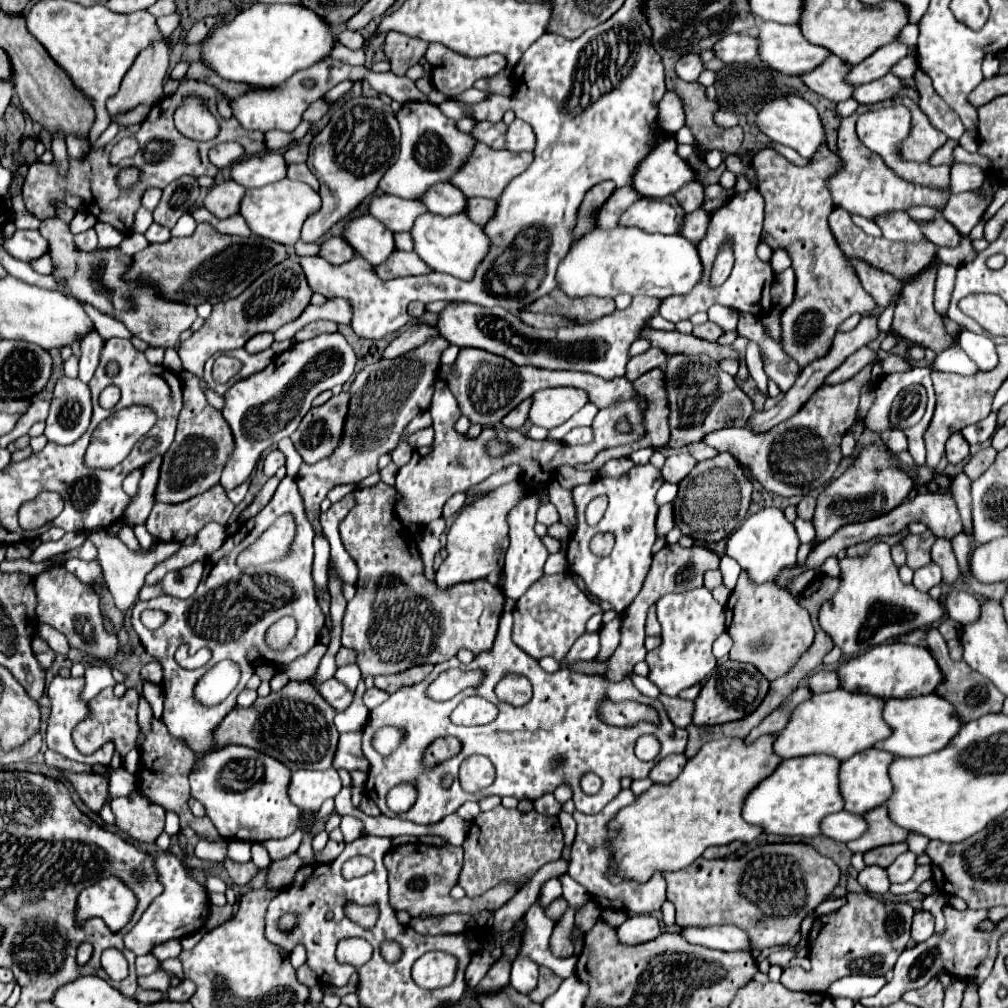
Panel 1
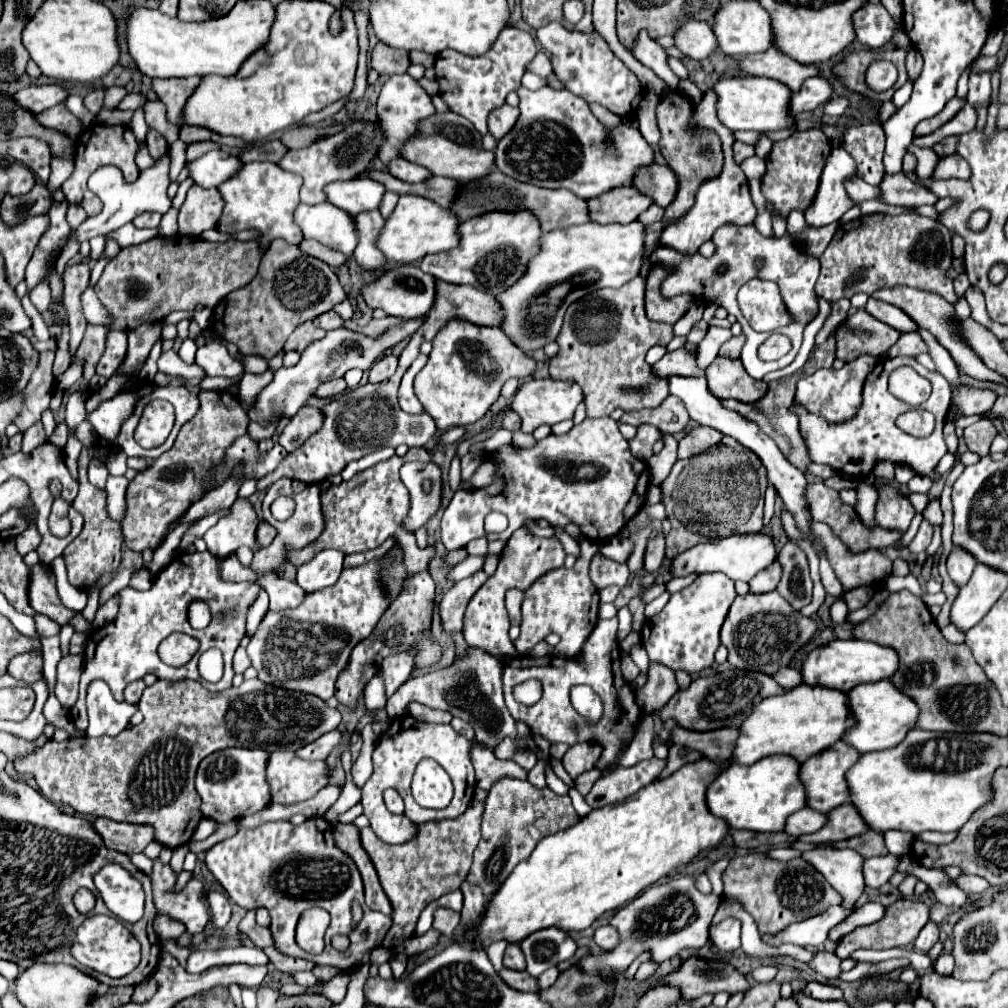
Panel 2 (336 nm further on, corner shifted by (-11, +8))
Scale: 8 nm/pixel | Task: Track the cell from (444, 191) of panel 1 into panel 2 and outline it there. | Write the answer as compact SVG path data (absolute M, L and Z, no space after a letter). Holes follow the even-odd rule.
M394 158L388 162L388 172L394 176L394 178L400 178L404 182L410 182L410 184L416 184L416 182L422 182L426 178L430 178L430 174L426 172L426 168L418 166L418 164L412 164L404 158Z

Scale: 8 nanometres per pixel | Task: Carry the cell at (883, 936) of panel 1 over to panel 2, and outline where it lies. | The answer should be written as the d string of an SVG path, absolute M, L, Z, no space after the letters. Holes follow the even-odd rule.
M898 900L892 906L886 908L884 920L870 924L870 926L858 926L854 932L846 934L840 938L836 946L836 956L838 958L848 958L854 950L858 948L870 948L870 950L886 950L886 948L896 948L896 946L906 946L914 942L914 938L920 934L922 926L928 922L928 906L922 902L912 902L912 900Z

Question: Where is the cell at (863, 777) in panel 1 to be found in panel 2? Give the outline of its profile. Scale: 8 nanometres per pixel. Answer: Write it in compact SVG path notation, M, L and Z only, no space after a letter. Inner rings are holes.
M836 742L830 748L826 748L820 754L810 756L806 762L800 766L800 780L806 792L806 806L814 808L818 812L830 812L830 808L836 808L838 804L848 802L848 784L846 784L846 770L852 768L858 760L860 752L854 752L848 744Z

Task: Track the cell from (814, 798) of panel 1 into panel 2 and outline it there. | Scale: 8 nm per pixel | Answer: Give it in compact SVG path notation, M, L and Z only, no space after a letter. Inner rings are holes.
M766 756L752 766L730 764L730 768L724 768L706 788L706 806L734 830L782 832L786 816L806 806L806 794L802 794L798 768L800 764L790 760L790 756Z

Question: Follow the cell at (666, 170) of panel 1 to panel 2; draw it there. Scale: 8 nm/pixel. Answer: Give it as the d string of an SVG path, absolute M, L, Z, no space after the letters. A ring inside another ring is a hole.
M520 86L516 92L520 96L520 116L514 128L498 140L494 154L496 168L506 176L540 188L566 188L588 200L610 188L628 186L638 166L654 162L654 152L640 130L624 124L612 130L606 128L580 96L550 86L536 92ZM608 144L614 144L616 156L606 152Z

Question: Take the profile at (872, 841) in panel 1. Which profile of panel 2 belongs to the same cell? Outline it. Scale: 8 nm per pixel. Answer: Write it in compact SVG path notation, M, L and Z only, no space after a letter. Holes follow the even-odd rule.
M850 802L840 804L838 808L832 808L826 816L828 816L828 822L824 828L820 828L814 834L804 834L798 840L814 842L814 844L828 842L828 840L846 840L846 838L852 838L852 836L868 830L862 816L858 816L856 808Z

